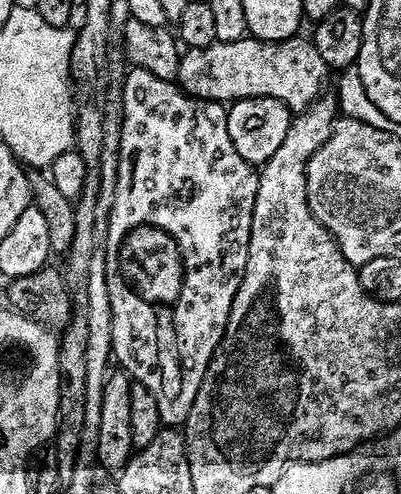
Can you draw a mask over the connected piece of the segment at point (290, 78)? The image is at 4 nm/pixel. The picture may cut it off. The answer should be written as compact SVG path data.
M243 38L236 42L216 42L207 48L186 48L178 58L176 83L189 96L200 100L233 102L267 96L284 102L291 113L303 112L323 95L328 69L324 58L316 54L309 40L256 40Z

